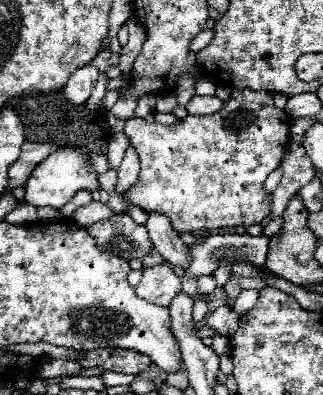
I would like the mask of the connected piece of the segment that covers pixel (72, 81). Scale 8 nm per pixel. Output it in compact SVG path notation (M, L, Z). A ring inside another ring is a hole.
M96 65L78 67L78 69L70 75L70 79L68 79L66 87L64 87L64 97L66 97L70 103L74 103L74 105L84 103L84 101L90 97L94 85L96 85L98 73L100 73L100 71L98 71Z

